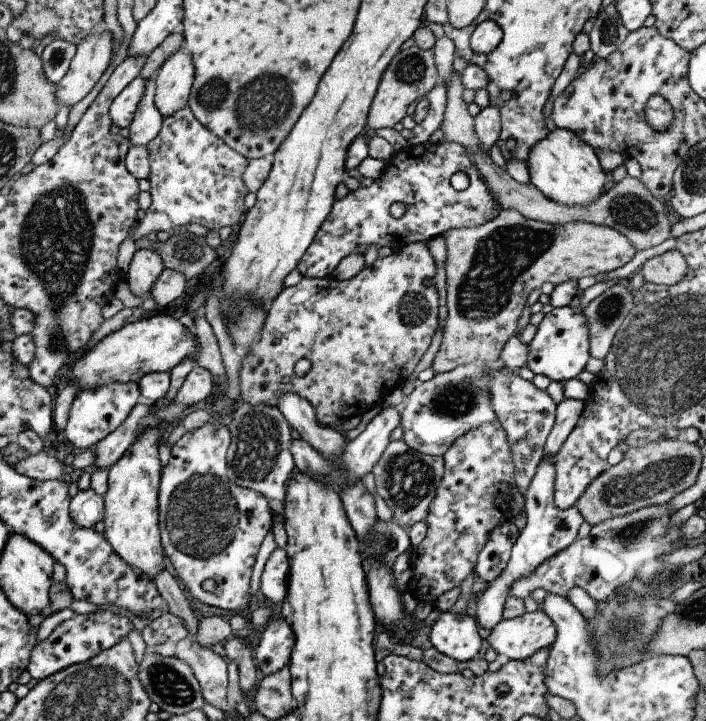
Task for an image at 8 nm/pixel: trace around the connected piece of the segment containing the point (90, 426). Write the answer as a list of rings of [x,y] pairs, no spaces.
[[[135,382],[106,383],[96,389],[80,390],[75,395],[69,412],[67,425],[64,428],[65,437],[82,450],[93,449],[103,438],[116,430],[124,422],[130,411],[142,401],[139,386]]]

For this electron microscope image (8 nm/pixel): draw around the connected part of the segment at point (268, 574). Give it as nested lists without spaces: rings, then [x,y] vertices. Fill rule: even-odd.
[[[277,547],[265,564],[260,585],[263,596],[274,604],[278,604],[286,598],[289,568],[290,563],[286,549]]]

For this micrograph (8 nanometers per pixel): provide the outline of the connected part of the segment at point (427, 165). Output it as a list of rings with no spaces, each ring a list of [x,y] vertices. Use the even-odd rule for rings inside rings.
[[[428,140],[419,145],[408,145],[388,160],[380,178],[371,180],[370,183],[349,191],[346,196],[334,201],[328,218],[320,225],[312,244],[300,259],[298,266],[300,274],[309,279],[323,279],[332,276],[340,260],[348,254],[355,252],[363,255],[368,244],[376,244],[378,248],[388,244],[394,252],[397,252],[407,244],[416,241],[428,242],[450,229],[477,227],[494,220],[502,208],[494,194],[487,191],[487,184],[478,173],[479,170],[472,164],[467,150],[461,144],[446,140],[432,143]],[[459,170],[465,172],[470,180],[468,188],[463,191],[456,191],[450,183],[452,174],[456,174]],[[394,202],[404,202],[406,205],[406,212],[400,219],[390,215],[390,206]]]

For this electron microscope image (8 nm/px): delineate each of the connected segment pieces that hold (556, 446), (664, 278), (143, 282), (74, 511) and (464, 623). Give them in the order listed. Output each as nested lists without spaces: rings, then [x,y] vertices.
[[[566,398],[557,404],[555,423],[545,442],[542,457],[555,458],[555,454],[560,450],[562,443],[574,430],[579,416],[584,410],[584,405],[585,401]]]
[[[678,249],[668,250],[642,265],[646,281],[664,286],[678,284],[686,276],[687,270],[686,259]]]
[[[138,248],[127,271],[132,294],[146,299],[156,277],[165,269],[162,257],[150,248]]]
[[[91,487],[71,498],[69,507],[72,520],[81,527],[90,528],[104,518],[103,496],[96,494]]]
[[[447,610],[441,612],[431,625],[430,642],[438,652],[455,662],[476,659],[482,648],[482,634],[478,627],[475,619],[466,612]]]

